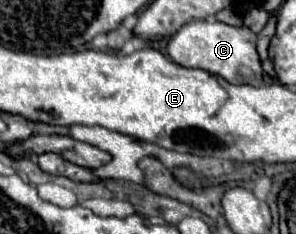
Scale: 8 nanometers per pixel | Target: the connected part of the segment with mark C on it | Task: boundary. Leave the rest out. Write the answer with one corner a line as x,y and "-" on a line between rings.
191,20
181,30
177,30
167,42
167,56
187,68
201,68
211,74
225,78
227,82
249,82
263,84
263,68
257,54
257,36
247,28
229,26
223,22
207,22
207,20

